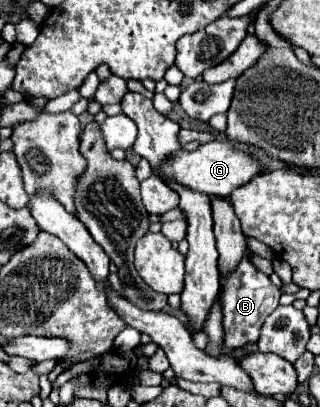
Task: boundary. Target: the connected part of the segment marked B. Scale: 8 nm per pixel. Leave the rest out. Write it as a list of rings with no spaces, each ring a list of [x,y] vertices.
[[[244,252],[244,258],[238,262],[238,266],[230,274],[220,276],[218,300],[222,306],[224,346],[226,348],[242,348],[242,346],[254,344],[258,340],[262,322],[278,306],[280,288],[276,288],[264,272],[256,270],[256,266],[250,262],[250,252]]]

